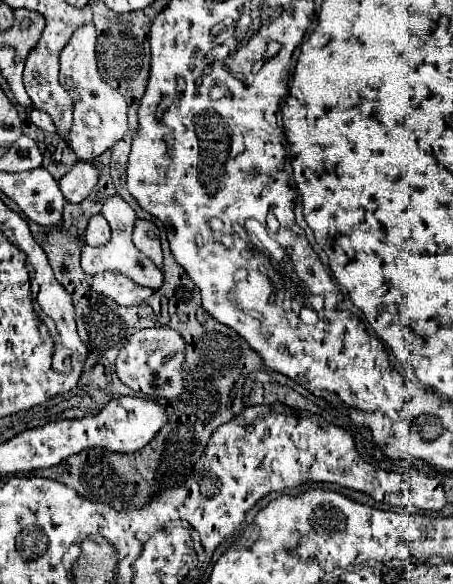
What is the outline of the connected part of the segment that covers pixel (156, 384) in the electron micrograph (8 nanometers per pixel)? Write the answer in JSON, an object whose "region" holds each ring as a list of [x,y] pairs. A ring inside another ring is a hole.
{"region":[[[143,329],[129,337],[123,355],[117,355],[117,377],[135,393],[147,397],[177,397],[183,391],[181,365],[185,357],[185,345],[179,333],[173,329]]]}

